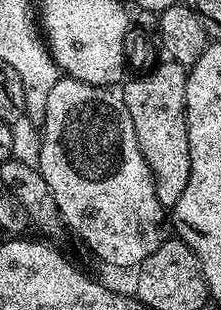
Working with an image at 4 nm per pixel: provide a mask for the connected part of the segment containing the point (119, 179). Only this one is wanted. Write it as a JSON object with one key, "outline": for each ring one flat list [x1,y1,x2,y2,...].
{"outline":[[69,76,59,77,52,84,52,92,48,92,46,120,41,123,40,130,42,130,42,147,38,150,36,165,38,171,44,176,44,180,48,180,48,188,52,192,52,200,56,200,56,208,58,209,57,217,59,219,63,218,70,225,71,232,100,261,107,262,110,266,130,266,130,268,137,268,143,260,148,256,152,256,152,252,156,252,156,248,160,248,162,242,166,241,168,237,168,214,160,204,160,200,156,200,154,177,151,176,148,164,140,152,140,144,136,140,136,132,132,128,132,116,128,116,128,108,122,102,121,97,113,89,105,86,93,86]]}

